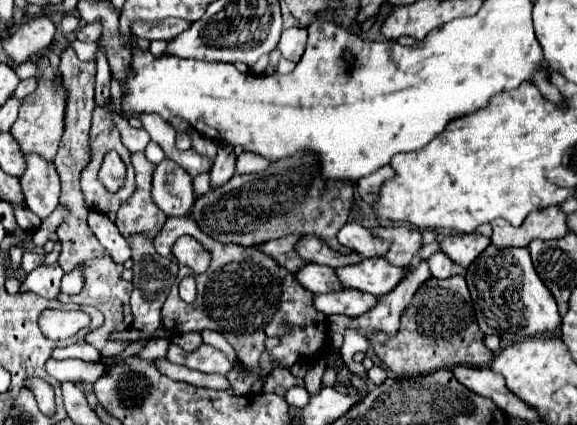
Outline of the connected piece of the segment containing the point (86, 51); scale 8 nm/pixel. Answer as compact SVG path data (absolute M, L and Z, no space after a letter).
M74 39L70 45L76 51L78 59L82 59L82 61L96 61L96 49L94 49L94 47L98 47L96 43L82 43L82 41Z

